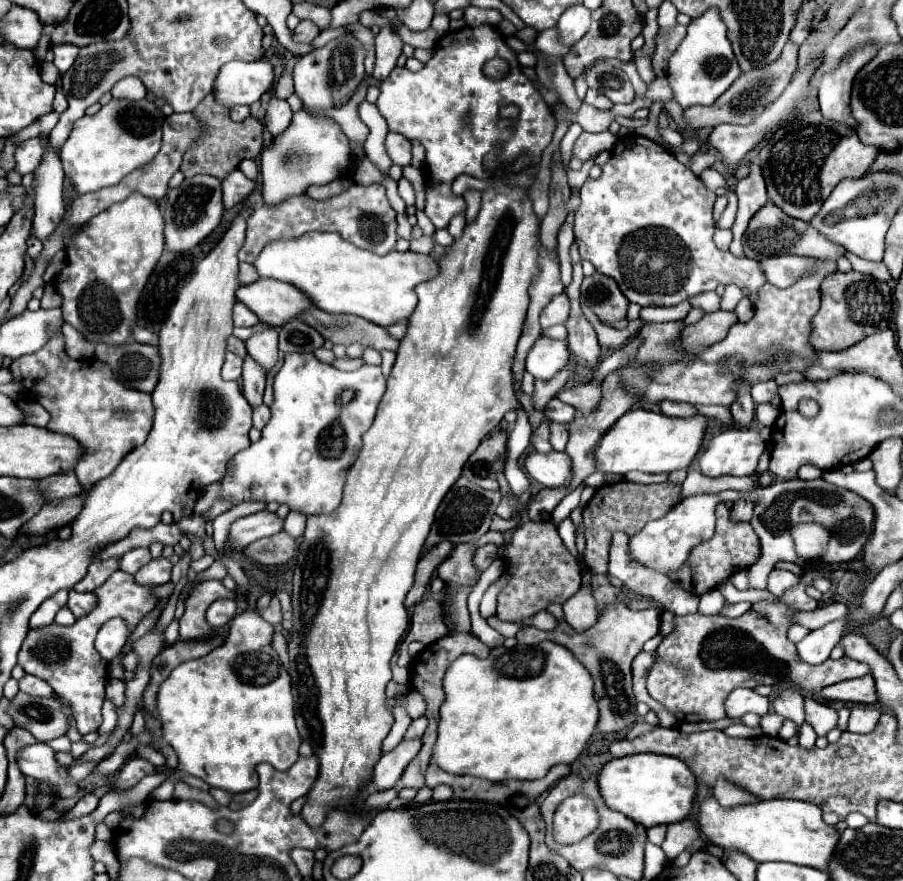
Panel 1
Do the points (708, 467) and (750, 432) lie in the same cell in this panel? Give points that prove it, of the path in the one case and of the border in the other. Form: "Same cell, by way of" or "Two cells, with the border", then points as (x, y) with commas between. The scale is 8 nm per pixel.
Same cell, by way of (726, 444)

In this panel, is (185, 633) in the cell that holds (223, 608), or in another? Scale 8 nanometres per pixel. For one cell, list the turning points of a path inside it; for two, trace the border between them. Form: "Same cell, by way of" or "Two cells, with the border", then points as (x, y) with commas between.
Two cells, with the border (216, 630), (207, 621), (207, 609), (217, 599), (223, 597), (237, 599)

